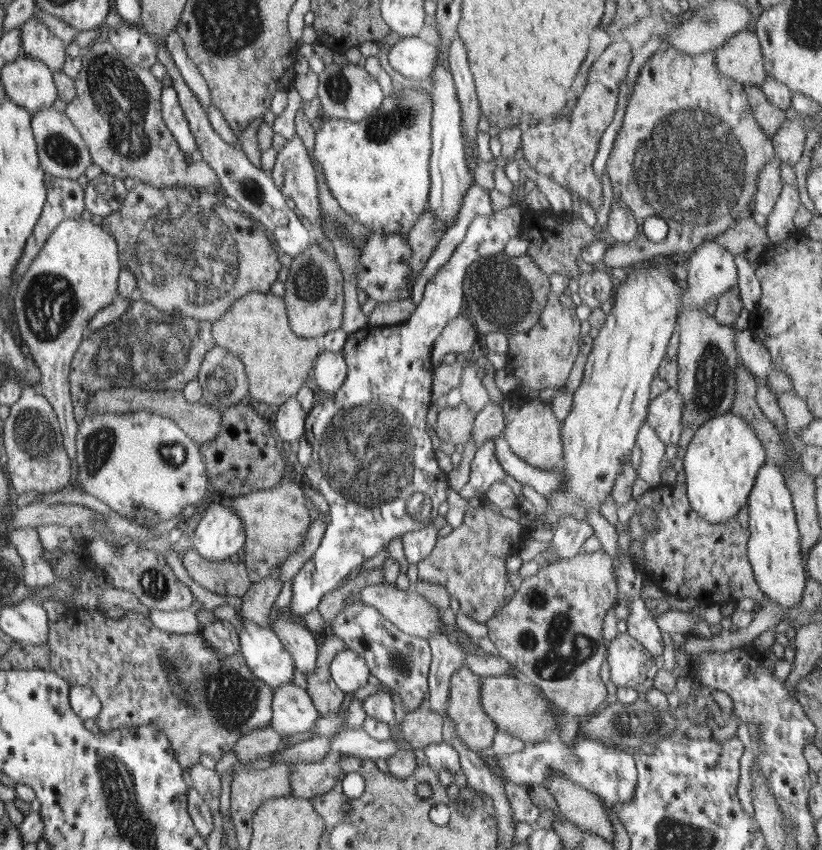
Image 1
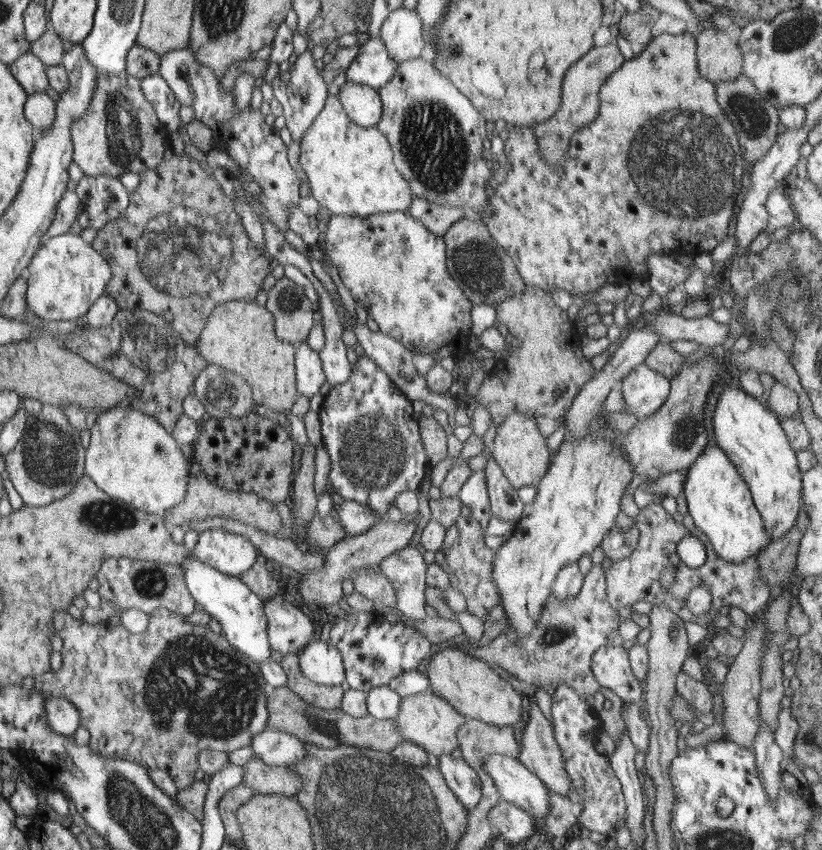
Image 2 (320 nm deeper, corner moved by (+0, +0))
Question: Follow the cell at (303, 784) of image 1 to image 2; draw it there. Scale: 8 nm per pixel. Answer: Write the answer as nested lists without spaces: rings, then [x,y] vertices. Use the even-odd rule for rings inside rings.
[[[252,758],[244,769],[244,785],[256,794],[286,794],[295,798],[302,788],[302,779],[288,766],[270,766]]]

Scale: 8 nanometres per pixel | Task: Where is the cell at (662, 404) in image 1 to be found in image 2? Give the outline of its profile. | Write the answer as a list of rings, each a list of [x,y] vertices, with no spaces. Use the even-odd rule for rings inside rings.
[[[644,362],[626,374],[620,385],[628,413],[643,419],[654,415],[664,405],[671,379]]]

